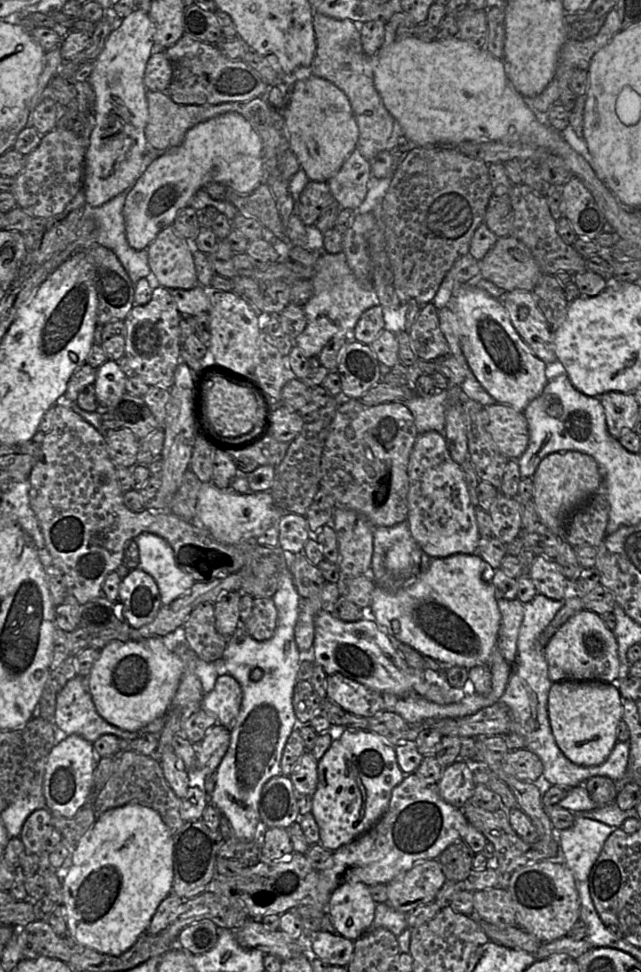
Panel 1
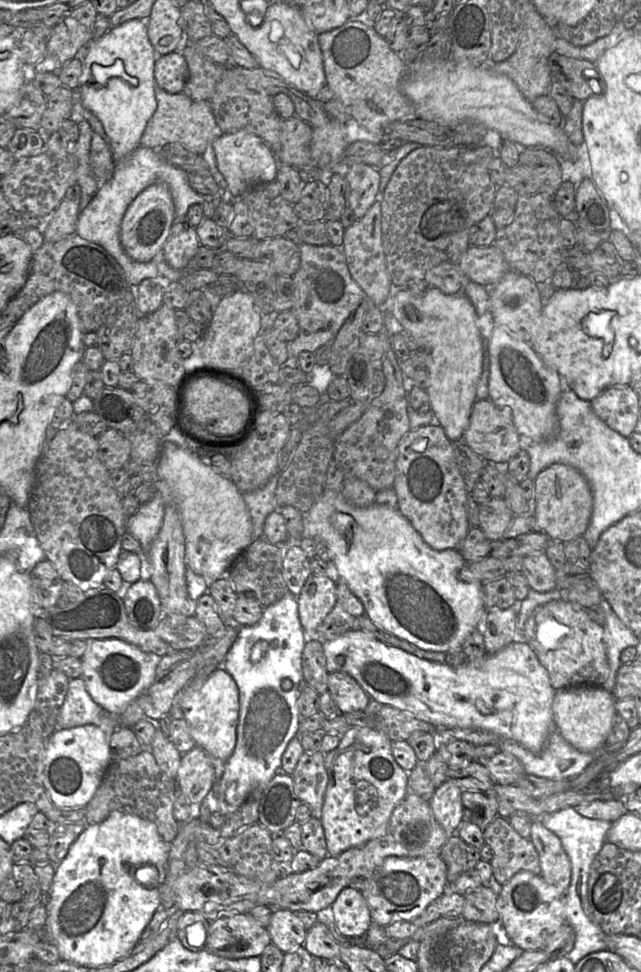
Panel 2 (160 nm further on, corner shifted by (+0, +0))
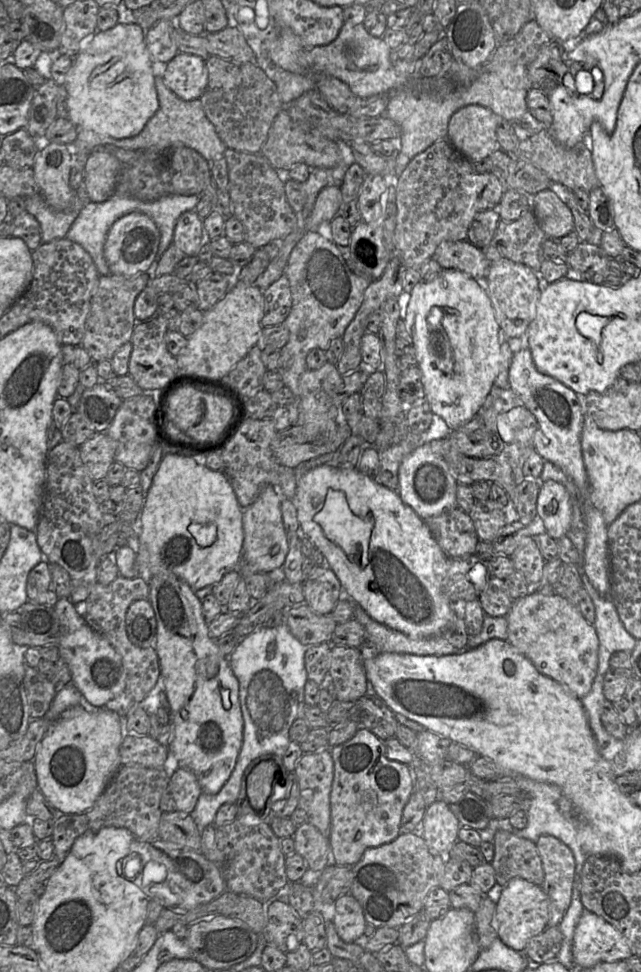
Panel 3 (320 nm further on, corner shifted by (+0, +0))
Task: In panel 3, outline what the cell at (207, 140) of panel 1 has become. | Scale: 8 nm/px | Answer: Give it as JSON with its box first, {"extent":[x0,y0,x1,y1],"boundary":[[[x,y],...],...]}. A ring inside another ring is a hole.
{"extent":[104,212,160,276],"boundary":[[[131,212],[118,218],[107,233],[104,257],[111,274],[133,276],[147,272],[158,250],[160,233],[146,214]]]}

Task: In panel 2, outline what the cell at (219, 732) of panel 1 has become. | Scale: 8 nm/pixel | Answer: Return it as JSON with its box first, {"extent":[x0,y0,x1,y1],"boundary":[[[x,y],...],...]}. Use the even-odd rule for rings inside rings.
{"extent":[175,746,215,805],"boundary":[[[199,746],[182,754],[175,777],[178,790],[192,805],[199,805],[215,783],[212,758]]]}

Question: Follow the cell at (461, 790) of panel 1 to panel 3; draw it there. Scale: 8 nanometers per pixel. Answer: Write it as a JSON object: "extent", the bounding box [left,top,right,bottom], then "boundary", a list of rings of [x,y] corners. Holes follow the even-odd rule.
{"extent":[419,799,461,857],"boundary":[[[437,799],[427,807],[420,823],[419,835],[431,852],[446,857],[458,840],[460,828],[461,825],[453,812],[445,802]]]}

